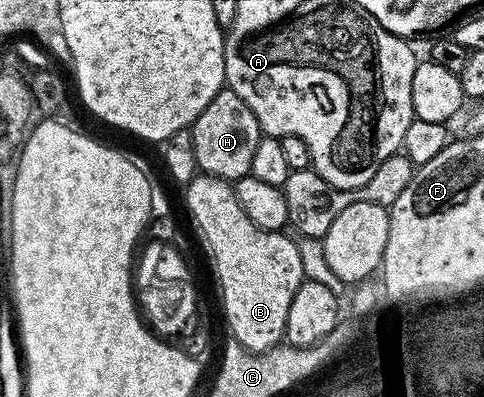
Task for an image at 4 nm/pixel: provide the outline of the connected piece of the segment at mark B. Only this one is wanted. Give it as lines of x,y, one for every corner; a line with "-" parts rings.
197,175
185,186
186,209
190,212
190,221
202,240
202,249
214,268
214,277
218,280
218,289
222,292
222,309
226,312
226,321
230,324
233,340
249,349
252,353
263,353
273,349
285,338
285,324
288,323
288,311
293,296
302,286
305,278
304,267
298,242
293,236
285,237
285,232
273,233
267,229
256,227
248,215
244,215
244,207
240,207
240,199
236,199
233,184
218,177

